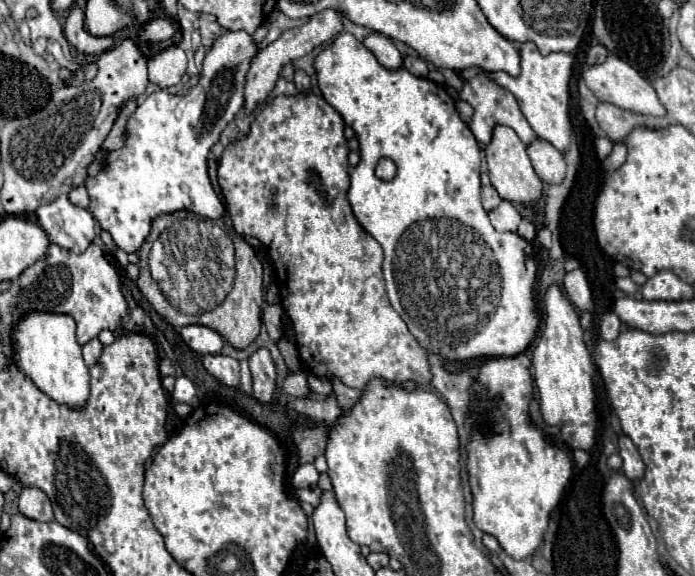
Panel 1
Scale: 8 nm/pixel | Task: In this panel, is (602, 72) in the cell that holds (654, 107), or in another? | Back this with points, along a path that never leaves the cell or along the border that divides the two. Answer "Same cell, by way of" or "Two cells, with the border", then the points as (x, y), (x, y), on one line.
Same cell, by way of (626, 96)

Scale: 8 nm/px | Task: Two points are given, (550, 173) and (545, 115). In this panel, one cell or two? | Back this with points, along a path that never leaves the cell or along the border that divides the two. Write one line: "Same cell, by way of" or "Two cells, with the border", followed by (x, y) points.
Two cells, with the border (538, 138), (545, 139), (545, 141), (551, 143), (553, 147), (556, 147), (556, 150), (564, 152)

